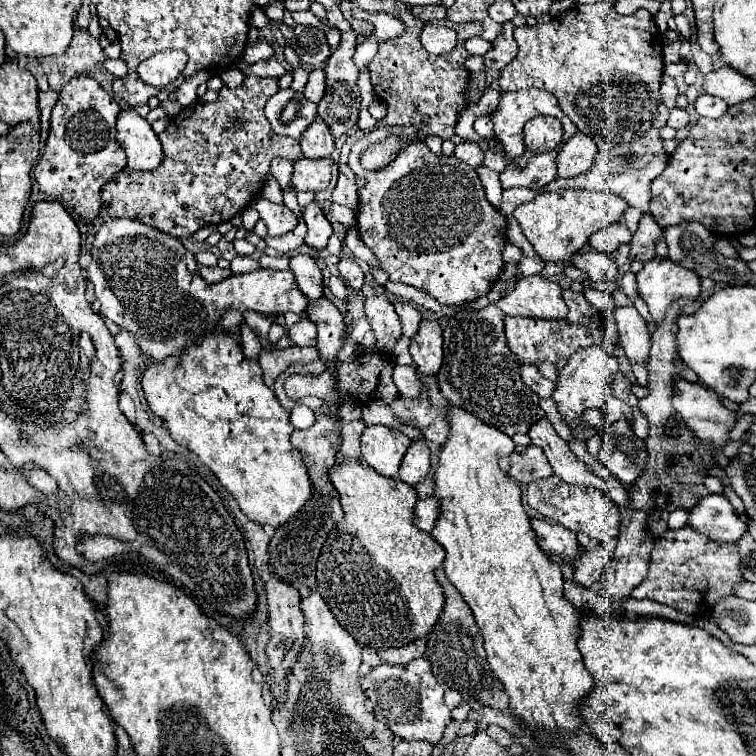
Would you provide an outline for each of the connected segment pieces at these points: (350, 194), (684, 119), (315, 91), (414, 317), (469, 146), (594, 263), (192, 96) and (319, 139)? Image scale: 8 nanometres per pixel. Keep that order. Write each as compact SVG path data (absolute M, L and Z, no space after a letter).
M339 172L339 182L333 190L333 202L343 204L347 208L357 206L357 192L355 192L355 176L353 172Z
M675 106L675 108L671 110L671 116L669 116L669 120L667 120L667 126L675 128L675 130L681 130L681 128L685 128L687 124L689 124L689 112L687 112L685 108Z
M313 70L309 74L309 82L305 86L305 92L303 92L307 98L311 98L313 102L319 102L325 94L325 70Z
M395 302L395 312L399 314L401 322L403 322L403 336L407 338L413 338L417 332L419 332L419 324L423 320L423 314L411 306L409 302Z
M461 142L461 144L457 144L455 156L459 160L463 160L465 164L473 166L473 168L477 168L483 162L483 150L477 144L473 144L473 142Z
M585 252L585 254L575 254L571 256L569 264L577 266L579 270L583 270L585 274L589 274L589 278L593 282L613 282L617 280L617 264L609 254L599 254L599 252Z
M201 70L199 74L193 74L191 78L183 80L183 84L175 90L175 96L177 96L177 102L181 106L187 106L187 104L193 104L197 100L197 86L207 82L209 80L209 72L207 70Z
M315 120L315 126L309 126L303 136L299 138L301 144L301 152L307 158L325 158L331 156L333 152L333 136L327 130L327 124L323 124L323 120Z

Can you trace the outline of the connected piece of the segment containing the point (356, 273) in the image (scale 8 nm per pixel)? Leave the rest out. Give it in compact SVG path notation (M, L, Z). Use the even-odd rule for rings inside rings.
M341 258L337 268L339 268L339 278L345 282L345 286L349 286L353 290L361 290L361 286L363 286L363 272L361 272L357 262L353 262L349 258Z

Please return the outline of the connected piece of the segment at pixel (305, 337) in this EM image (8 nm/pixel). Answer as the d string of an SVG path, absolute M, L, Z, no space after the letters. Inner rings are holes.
M309 318L299 320L297 324L291 326L289 338L295 342L295 346L315 346L317 328L315 328L315 324Z

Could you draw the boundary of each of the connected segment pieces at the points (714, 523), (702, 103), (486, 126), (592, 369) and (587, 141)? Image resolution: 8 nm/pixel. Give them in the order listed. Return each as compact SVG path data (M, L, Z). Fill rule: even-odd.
M709 494L687 510L689 526L713 542L735 544L747 532L747 526L737 518L733 506L723 494Z
M703 94L695 102L695 110L697 110L699 116L705 116L705 118L721 118L725 114L725 110L727 110L727 102L723 102L717 96Z
M479 116L475 120L475 132L481 134L481 136L487 136L487 138L493 138L493 122L489 116Z
M589 346L579 350L569 358L569 362L559 370L557 388L553 392L553 400L557 402L559 414L565 422L581 416L585 408L601 408L601 404L611 396L609 382L619 374L619 360L613 354L607 354L601 346Z
M577 132L557 154L557 178L575 178L585 174L595 160L597 144L591 136Z

